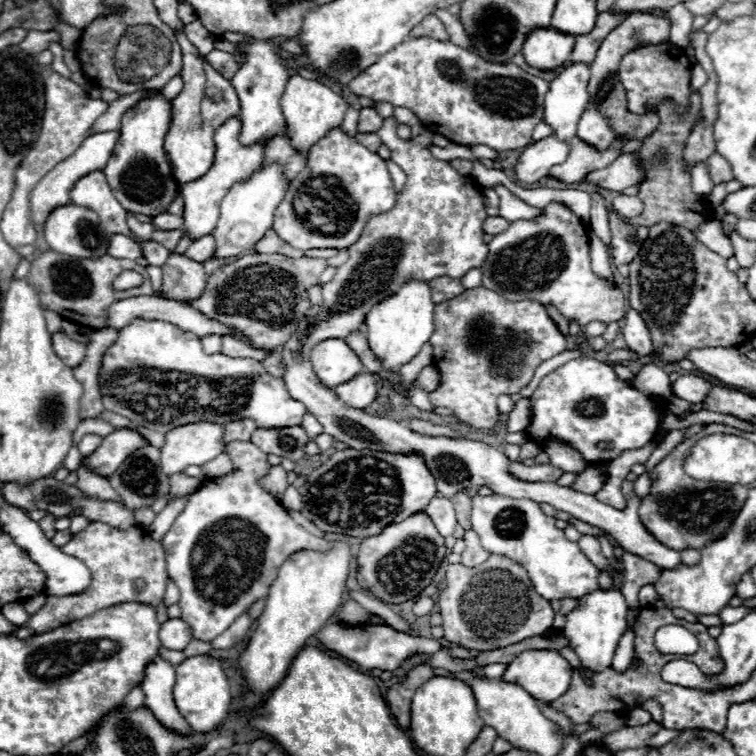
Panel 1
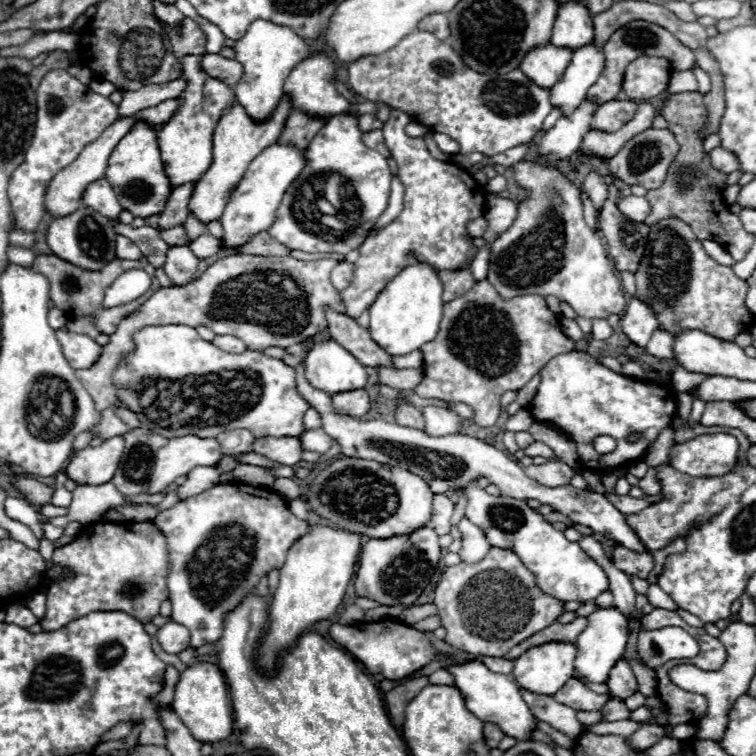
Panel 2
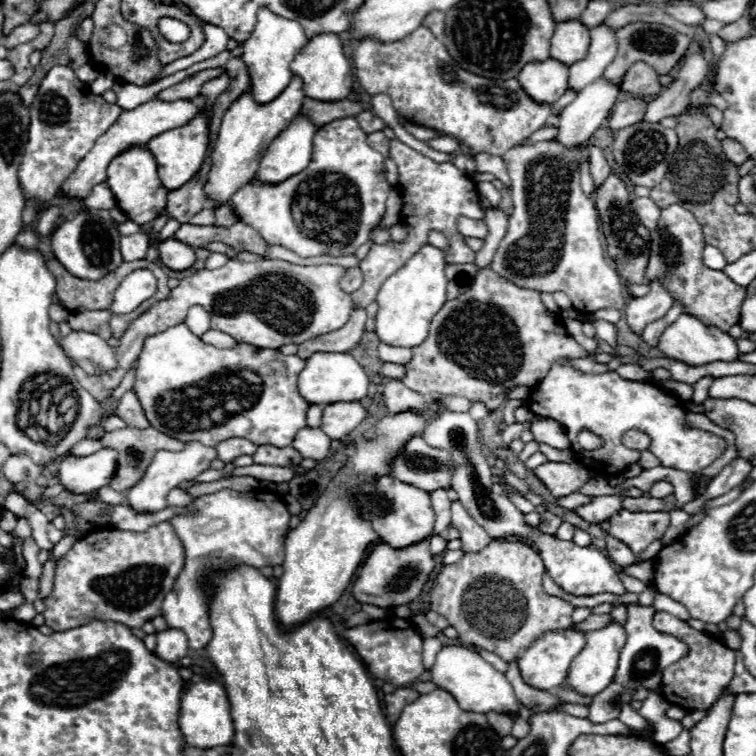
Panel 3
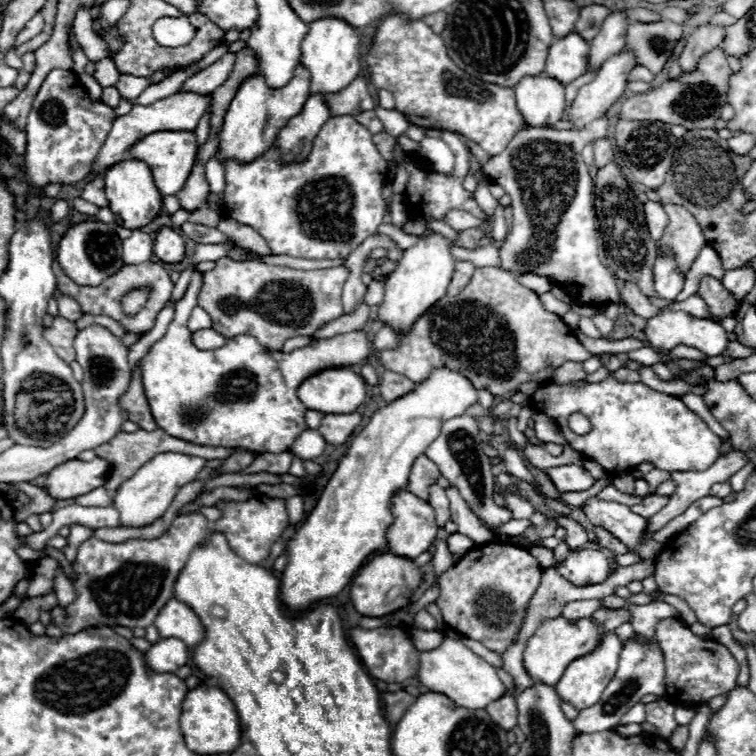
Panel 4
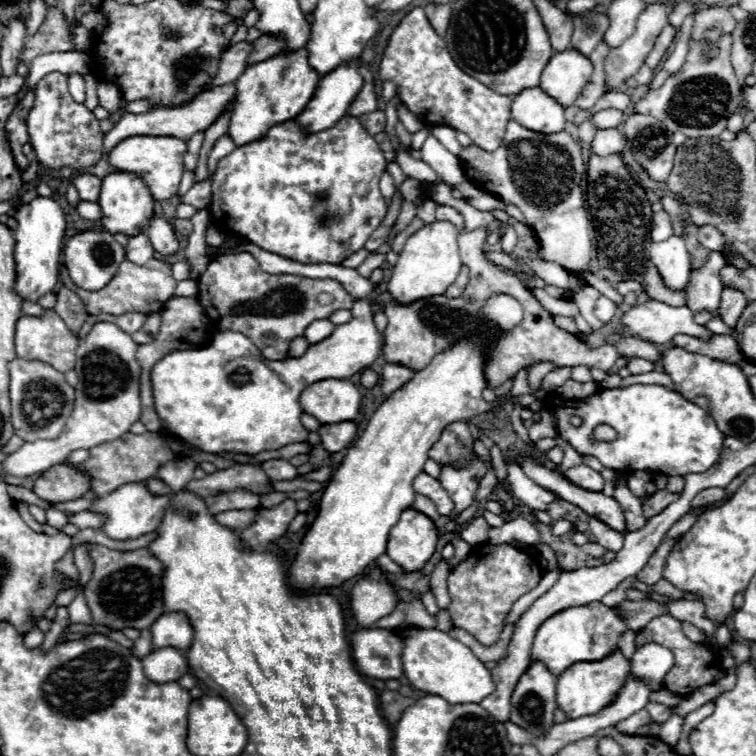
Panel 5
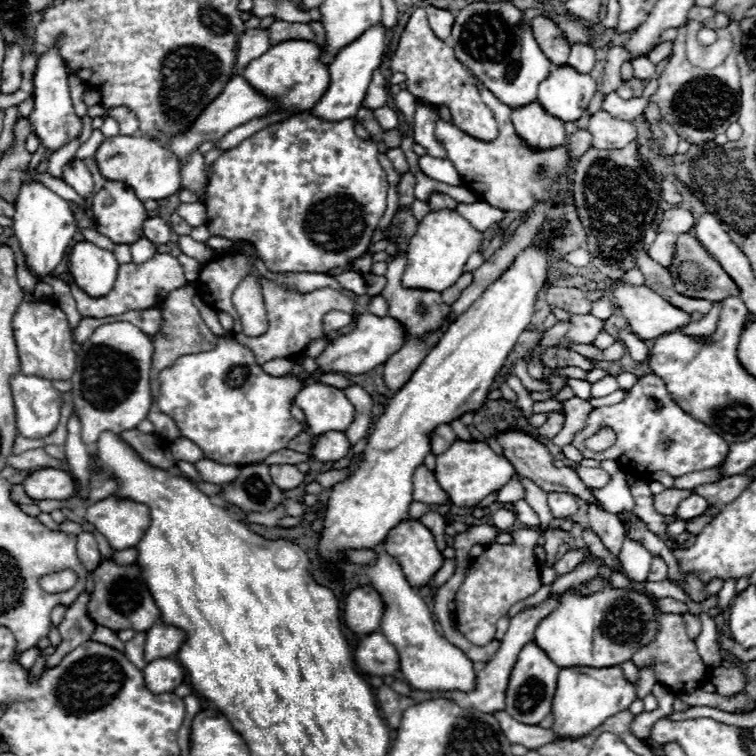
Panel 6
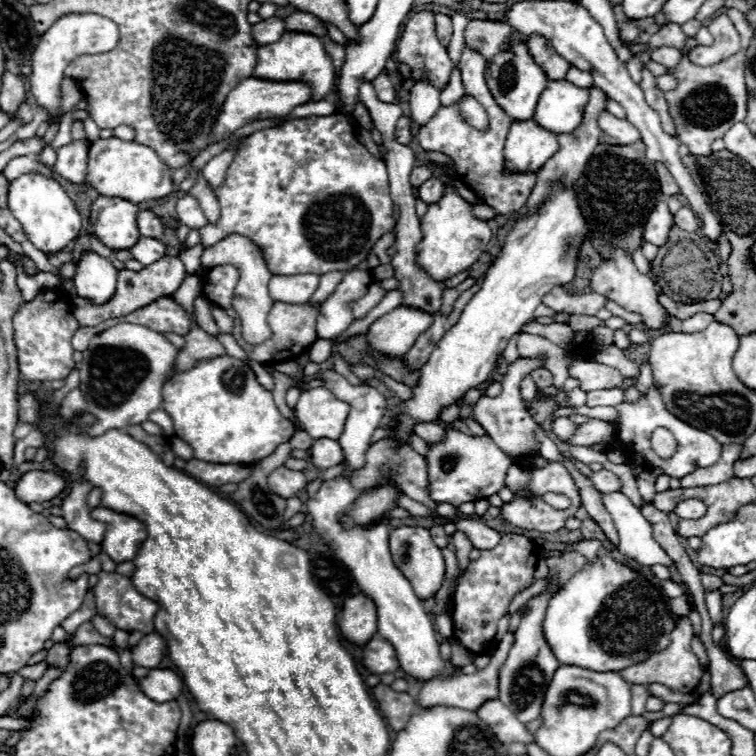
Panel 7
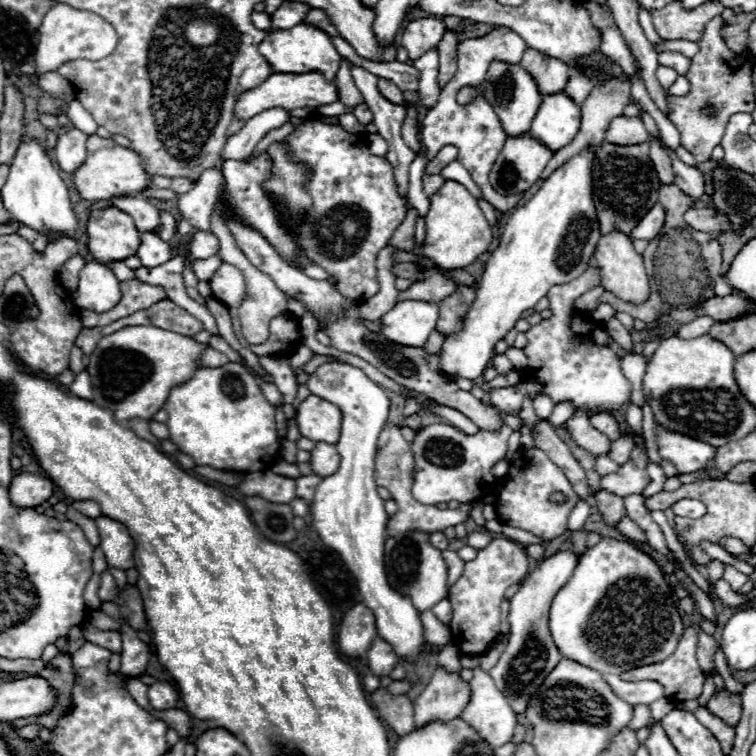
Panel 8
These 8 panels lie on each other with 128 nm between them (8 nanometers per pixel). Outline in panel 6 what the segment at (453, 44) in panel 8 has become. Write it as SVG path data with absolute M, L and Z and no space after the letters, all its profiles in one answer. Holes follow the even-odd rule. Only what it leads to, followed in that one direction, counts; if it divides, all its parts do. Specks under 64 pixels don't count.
M426 6L426 14L428 14L428 22L430 22L432 32L440 40L446 40L450 36L450 32L452 32L454 16L448 10L440 10L440 8L434 8L434 6Z

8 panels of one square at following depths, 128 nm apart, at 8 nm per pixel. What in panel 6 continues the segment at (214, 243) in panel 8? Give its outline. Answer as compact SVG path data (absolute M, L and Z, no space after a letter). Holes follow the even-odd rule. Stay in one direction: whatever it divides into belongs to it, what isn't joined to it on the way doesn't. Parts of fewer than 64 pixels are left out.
M308 112L296 114L226 150L212 168L214 174L206 202L206 226L210 234L252 242L270 272L328 272L336 266L350 264L368 250L372 234L386 210L388 180L378 164L378 144L374 140L360 140L354 134L352 118L330 122ZM330 312L324 318L324 332L332 332L332 330L340 330L344 326L348 326L352 322L352 316L342 314L342 312Z

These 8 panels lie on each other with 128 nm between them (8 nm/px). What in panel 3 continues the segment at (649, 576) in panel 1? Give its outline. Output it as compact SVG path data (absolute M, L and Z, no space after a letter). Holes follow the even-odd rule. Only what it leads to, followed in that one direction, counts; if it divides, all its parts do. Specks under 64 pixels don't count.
M606 534L606 550L608 550L608 558L610 558L612 562L620 564L622 568L624 568L624 566L638 564L634 552L632 552L624 542L620 542L618 538L614 538L614 536L610 536L610 534Z

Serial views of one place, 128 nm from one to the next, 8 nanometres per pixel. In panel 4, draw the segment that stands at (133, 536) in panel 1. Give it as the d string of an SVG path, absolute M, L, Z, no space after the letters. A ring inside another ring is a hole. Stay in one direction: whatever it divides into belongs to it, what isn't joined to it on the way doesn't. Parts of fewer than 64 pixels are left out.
M190 512L178 516L166 534L158 540L130 540L122 544L108 544L88 538L78 546L74 570L78 572L76 600L68 608L54 608L52 624L66 634L84 630L86 626L126 626L146 628L154 622L164 604L172 598L174 582L194 546L206 538L208 520L202 514Z

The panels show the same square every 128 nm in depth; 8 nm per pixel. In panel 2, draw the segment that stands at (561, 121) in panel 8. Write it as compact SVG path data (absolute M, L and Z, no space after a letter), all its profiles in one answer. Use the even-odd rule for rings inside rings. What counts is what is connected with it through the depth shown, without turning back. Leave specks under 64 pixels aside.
M568 2L558 8L558 16L552 30L552 44L558 48L580 48L586 42L592 42L594 26L592 16L584 4Z

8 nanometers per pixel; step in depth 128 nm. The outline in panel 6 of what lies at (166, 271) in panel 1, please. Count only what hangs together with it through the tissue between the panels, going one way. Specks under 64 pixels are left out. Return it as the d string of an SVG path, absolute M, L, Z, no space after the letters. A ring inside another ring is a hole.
M152 216L152 218L146 218L144 220L144 226L142 226L142 232L144 232L144 236L150 240L150 242L154 242L154 244L166 244L168 240L170 240L170 226L168 226L168 222L166 220L162 220L162 218L158 218L158 216Z

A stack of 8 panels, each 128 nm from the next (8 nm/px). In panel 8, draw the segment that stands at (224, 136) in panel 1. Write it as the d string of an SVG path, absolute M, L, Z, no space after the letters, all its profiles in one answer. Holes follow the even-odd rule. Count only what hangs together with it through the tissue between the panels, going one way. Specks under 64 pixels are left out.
M298 24L290 30L276 30L272 34L268 34L262 40L260 46L260 54L266 58L266 62L270 62L270 66L274 66L274 72L286 72L286 74L304 74L310 70L322 70L322 74L326 74L326 78L334 78L342 56L338 54L338 50L332 44L332 36L328 36L324 30L310 26L310 24Z

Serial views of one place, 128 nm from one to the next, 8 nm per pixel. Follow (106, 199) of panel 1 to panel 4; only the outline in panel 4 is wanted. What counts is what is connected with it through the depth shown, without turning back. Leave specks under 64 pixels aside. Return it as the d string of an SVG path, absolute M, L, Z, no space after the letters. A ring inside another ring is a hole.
M96 176L94 180L90 180L84 188L82 188L82 194L80 194L86 202L92 202L94 206L98 208L106 208L108 206L108 200L106 200L106 194L104 194L104 180L102 176Z

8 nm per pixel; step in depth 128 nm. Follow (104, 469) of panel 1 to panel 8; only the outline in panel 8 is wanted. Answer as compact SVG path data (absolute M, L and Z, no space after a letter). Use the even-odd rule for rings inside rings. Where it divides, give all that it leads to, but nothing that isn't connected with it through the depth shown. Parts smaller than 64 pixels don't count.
M28 472L14 476L12 484L8 486L10 502L16 508L34 508L44 500L48 500L52 496L52 490L54 490L54 484L48 478L28 474Z

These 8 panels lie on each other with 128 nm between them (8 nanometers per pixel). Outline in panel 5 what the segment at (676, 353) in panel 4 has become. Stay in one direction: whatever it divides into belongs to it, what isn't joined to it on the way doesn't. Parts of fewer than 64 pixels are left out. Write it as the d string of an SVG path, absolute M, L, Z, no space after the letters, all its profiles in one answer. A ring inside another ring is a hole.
M676 334L672 338L674 346L682 346L684 350L694 350L698 354L710 354L710 358L718 358L722 362L740 362L742 354L738 350L738 342L734 336L714 336L710 340Z

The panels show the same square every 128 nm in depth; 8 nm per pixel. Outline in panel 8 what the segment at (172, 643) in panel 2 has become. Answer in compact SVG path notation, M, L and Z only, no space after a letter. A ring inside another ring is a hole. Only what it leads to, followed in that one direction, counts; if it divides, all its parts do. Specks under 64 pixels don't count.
M158 682L152 684L148 688L148 704L154 710L168 710L168 708L176 708L178 702L178 690L166 682Z

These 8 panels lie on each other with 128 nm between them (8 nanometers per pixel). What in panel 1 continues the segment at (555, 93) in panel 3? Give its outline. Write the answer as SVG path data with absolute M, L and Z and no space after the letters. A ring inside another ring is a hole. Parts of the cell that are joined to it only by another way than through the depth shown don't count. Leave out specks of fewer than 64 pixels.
M554 28L534 30L534 34L530 34L530 38L526 40L526 46L522 46L526 64L544 72L556 70L564 62L568 62L572 50L574 50L574 38L558 34Z

